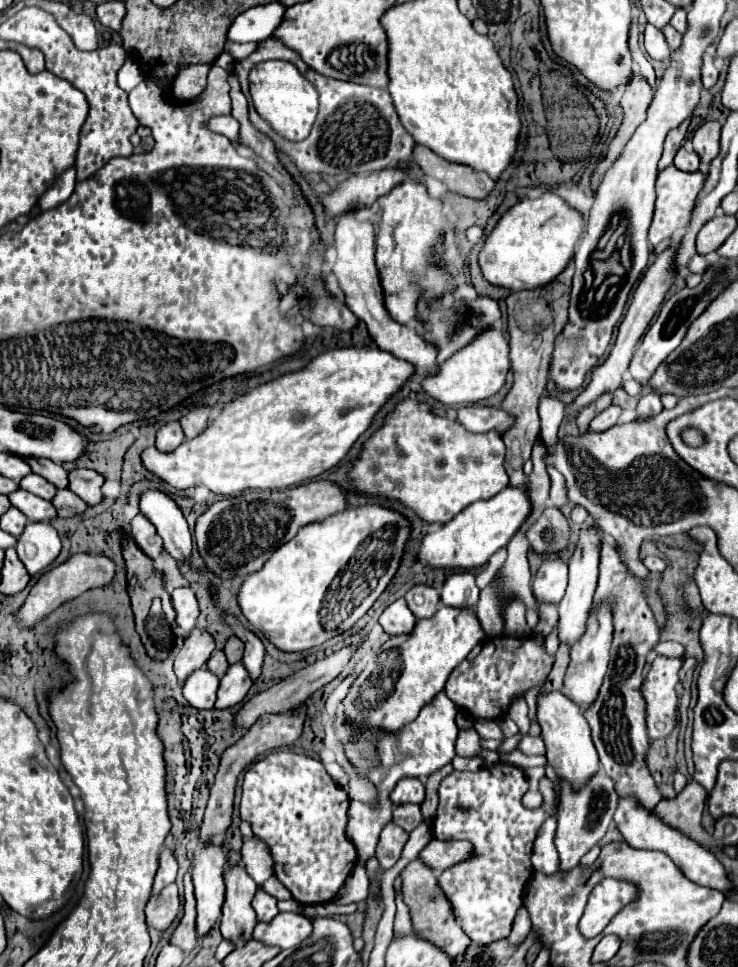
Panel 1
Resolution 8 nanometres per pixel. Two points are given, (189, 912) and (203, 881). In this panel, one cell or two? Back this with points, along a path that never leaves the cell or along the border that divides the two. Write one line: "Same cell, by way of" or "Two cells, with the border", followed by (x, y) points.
Two cells, with the border (189, 873), (192, 877), (192, 882), (194, 885), (194, 896), (197, 902), (196, 930), (200, 940)

